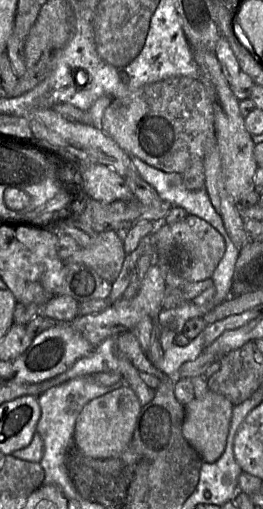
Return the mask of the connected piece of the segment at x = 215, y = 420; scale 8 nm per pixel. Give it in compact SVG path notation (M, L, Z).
M211 390L202 398L194 398L185 405L182 433L188 443L207 463L217 461L226 446L234 405L223 395Z

